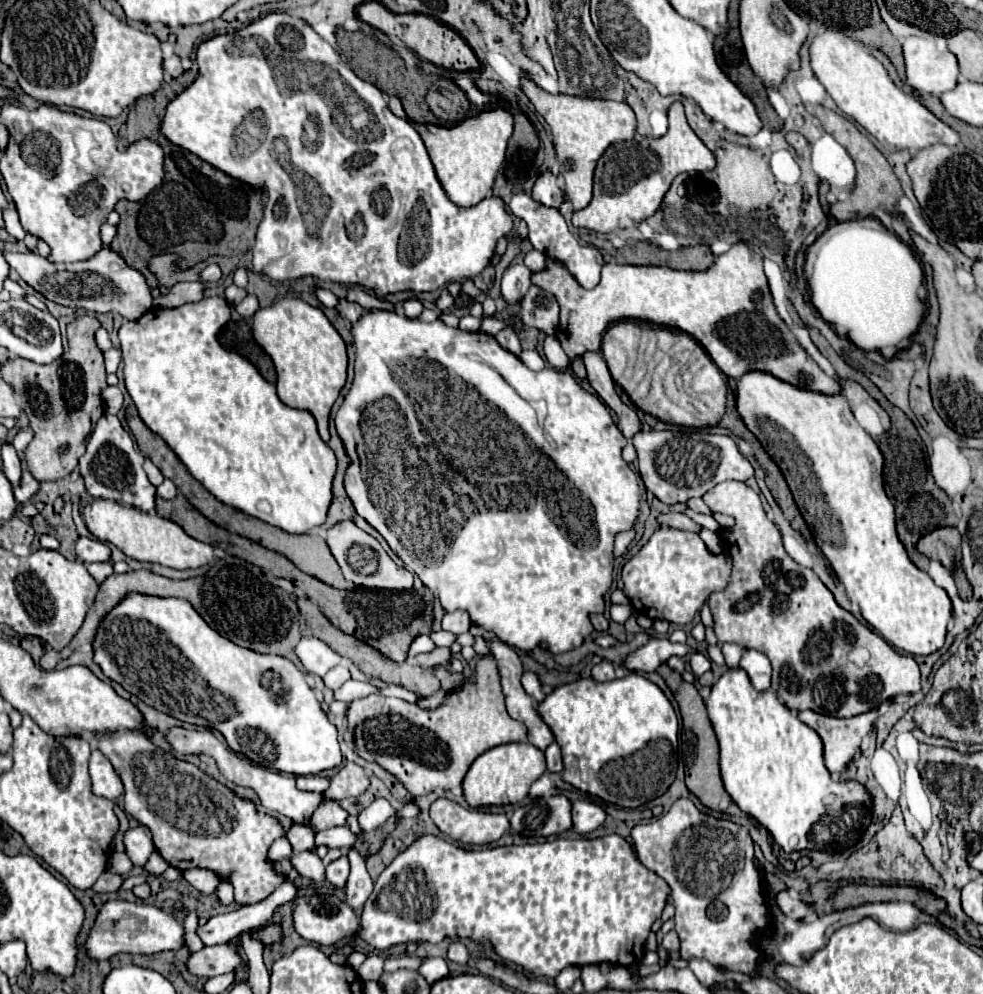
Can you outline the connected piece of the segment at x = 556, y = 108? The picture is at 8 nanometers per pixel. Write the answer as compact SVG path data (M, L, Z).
M520 79L522 91L534 103L536 111L546 119L552 129L556 159L560 163L560 173L564 177L564 193L572 201L574 209L584 209L592 199L592 175L598 157L604 153L606 145L614 141L628 141L636 133L636 117L630 105L612 99L592 99L574 95L552 95L540 89L532 79Z

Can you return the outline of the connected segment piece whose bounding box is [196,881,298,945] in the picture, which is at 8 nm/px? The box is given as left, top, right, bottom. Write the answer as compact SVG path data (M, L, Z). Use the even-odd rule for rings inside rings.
M284 881L276 891L272 891L266 899L242 905L234 911L226 911L220 915L214 915L208 919L204 927L198 927L198 935L204 941L204 945L220 945L236 939L242 931L256 929L260 925L266 925L274 911L298 897L298 887L294 881Z

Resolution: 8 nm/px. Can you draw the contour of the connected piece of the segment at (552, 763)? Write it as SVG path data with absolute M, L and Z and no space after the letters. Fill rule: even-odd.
M552 743L546 751L546 765L550 773L562 773L564 765L562 765L562 755L560 755L560 747L556 743Z

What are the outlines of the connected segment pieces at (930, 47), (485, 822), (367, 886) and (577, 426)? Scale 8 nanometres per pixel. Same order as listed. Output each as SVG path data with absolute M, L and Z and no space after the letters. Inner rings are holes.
M906 37L906 85L918 93L942 95L954 89L958 77L958 63L950 51L940 51L934 43L922 37Z
M436 799L430 807L436 827L462 843L492 843L510 831L510 819L504 813L484 813L466 809L450 799Z
M355 845L349 849L347 857L350 862L350 874L348 877L348 885L346 885L346 903L352 909L358 909L370 897L372 887L374 887L374 881L370 879L365 861Z
M368 311L352 325L350 331L356 345L356 375L352 389L344 397L344 403L334 417L334 423L344 443L344 451L350 457L350 465L344 477L344 489L356 513L364 517L386 539L390 549L404 561L406 569L420 577L420 581L440 599L446 611L468 611L472 625L494 633L502 643L512 649L532 651L534 647L546 643L548 653L558 655L580 647L582 641L594 631L590 615L604 613L604 595L612 585L614 537L618 531L626 531L634 525L640 503L638 479L632 473L630 465L622 459L622 447L626 439L622 437L606 405L594 393L586 391L572 373L558 371L554 367L544 367L542 371L534 373L520 361L520 357L502 349L492 335L480 331L468 333L456 327L448 327L440 319L432 323L422 323L420 319L400 317L394 311ZM544 455L550 459L550 463L554 463L562 477L552 475L550 479L544 479L542 475L532 475L544 473Z

